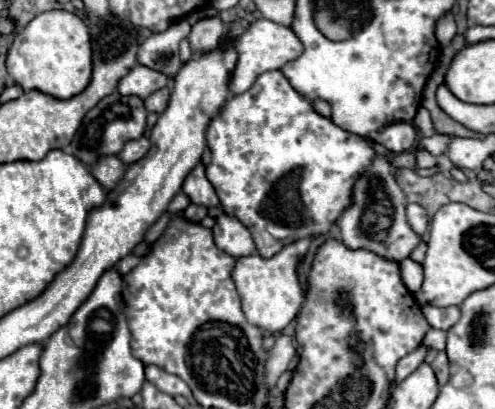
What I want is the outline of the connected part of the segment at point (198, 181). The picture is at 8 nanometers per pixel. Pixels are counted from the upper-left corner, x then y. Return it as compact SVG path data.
M198 162L192 172L186 176L184 184L182 184L182 190L190 196L190 200L194 204L200 204L200 206L206 206L206 208L216 208L220 204L218 196L216 196L216 190L212 188L212 184L208 182L206 174L204 174L204 164Z

